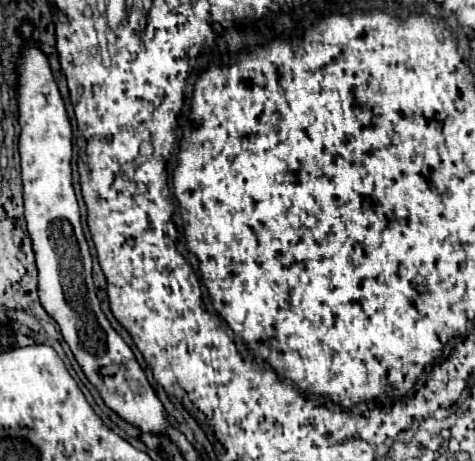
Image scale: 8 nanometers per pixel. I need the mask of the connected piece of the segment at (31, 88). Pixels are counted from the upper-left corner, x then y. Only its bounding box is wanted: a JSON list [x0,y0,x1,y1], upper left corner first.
[17,24,165,432]

